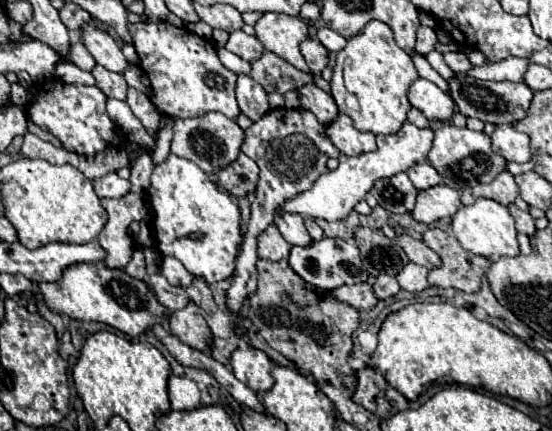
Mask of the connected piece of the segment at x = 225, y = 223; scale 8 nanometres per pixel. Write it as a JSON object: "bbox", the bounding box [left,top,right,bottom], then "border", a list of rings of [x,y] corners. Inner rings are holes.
{"bbox":[146,154,242,284],"border":[[[170,154],[162,164],[154,168],[146,198],[154,212],[154,236],[160,254],[178,258],[188,272],[204,278],[208,284],[226,280],[234,274],[234,262],[242,242],[238,226],[240,212],[234,204],[234,198],[220,190],[206,172],[202,172],[190,160]],[[190,232],[202,232],[202,242],[188,240],[186,236]]]}

